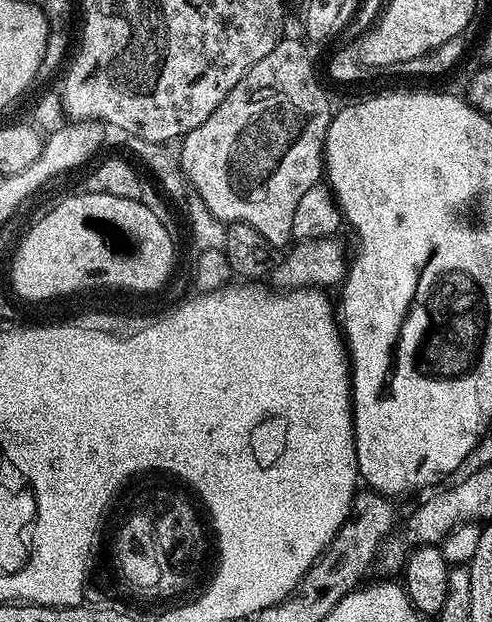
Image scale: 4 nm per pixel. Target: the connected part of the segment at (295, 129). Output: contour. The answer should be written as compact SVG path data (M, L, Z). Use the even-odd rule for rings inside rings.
M282 38L272 53L256 61L256 65L236 81L236 89L216 105L216 113L212 113L204 125L196 125L192 133L182 136L178 152L186 183L200 195L211 213L226 225L252 225L274 249L285 248L291 242L296 205L300 197L323 178L326 134L332 118L330 99L314 76L307 44L299 39Z

